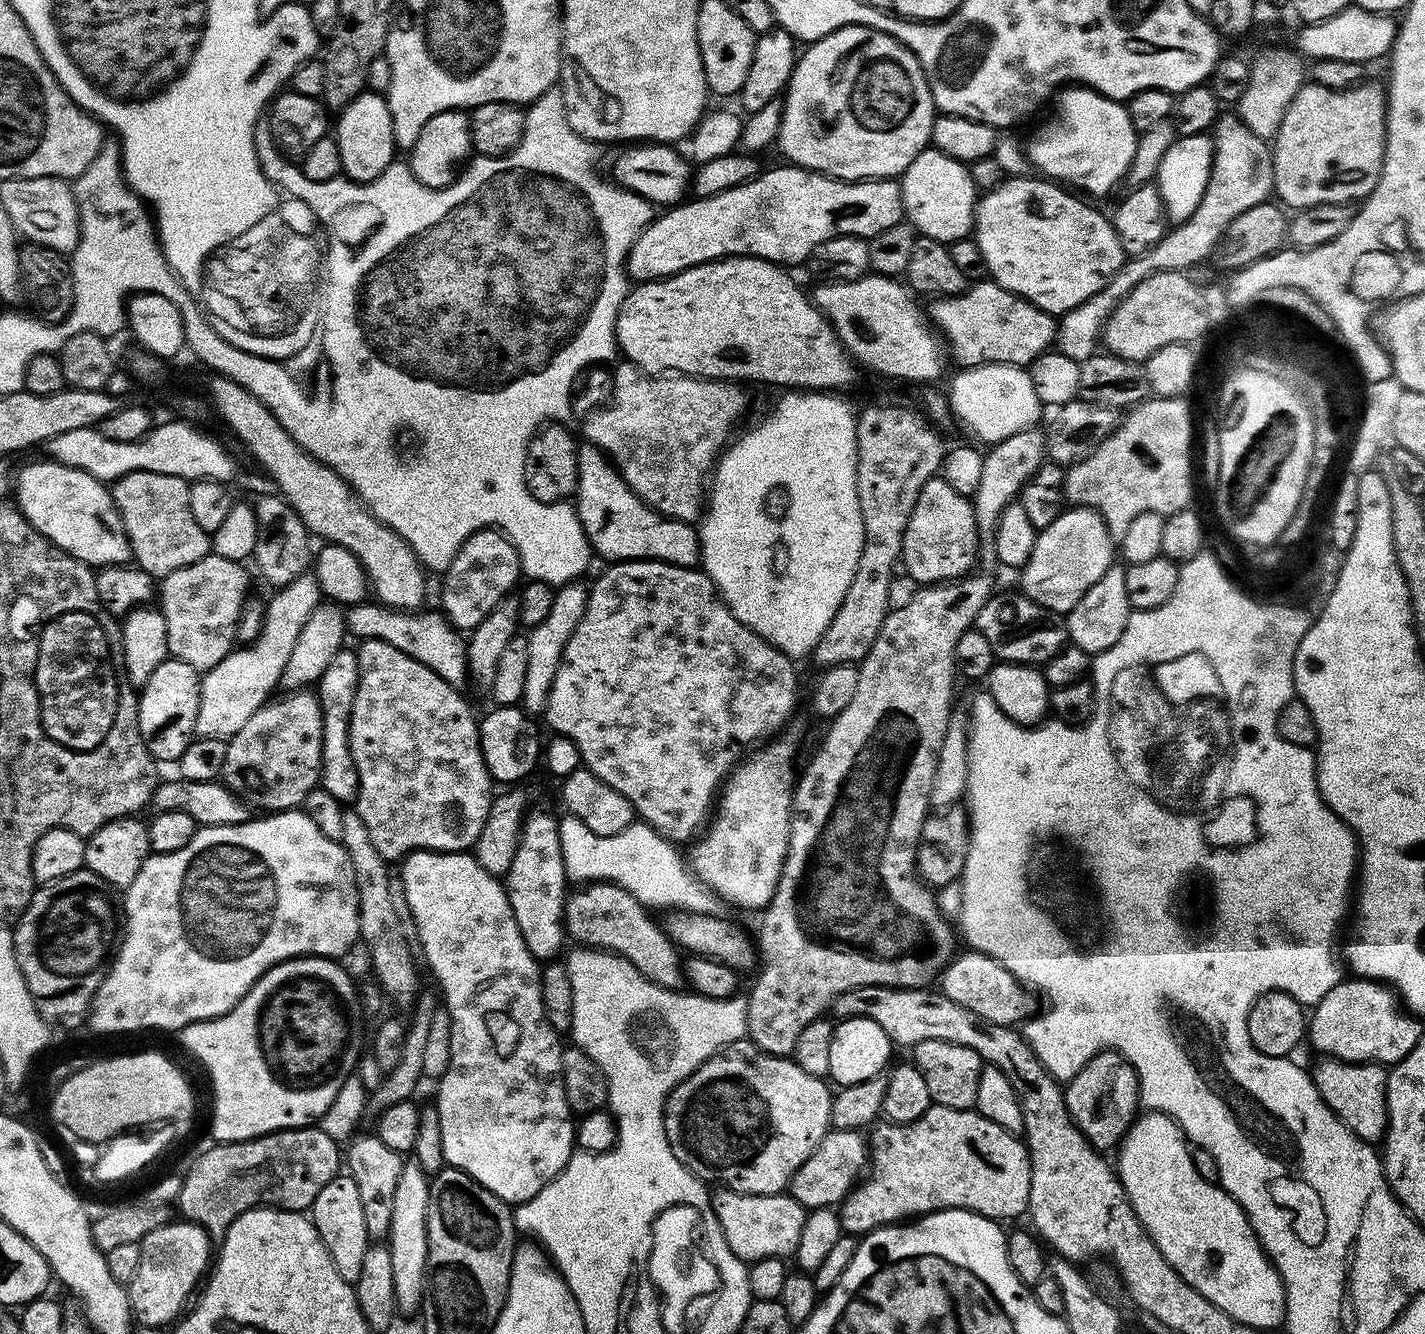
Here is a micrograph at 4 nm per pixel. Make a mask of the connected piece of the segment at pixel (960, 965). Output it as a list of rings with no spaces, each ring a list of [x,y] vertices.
[[[964,950],[953,956],[943,972],[939,973],[938,988],[946,998],[950,998],[950,1002],[966,1006],[966,1010],[991,1024],[1016,1026],[1027,1021],[1037,1011],[1037,997],[1016,980],[1014,974],[1006,970],[1006,966],[1002,966],[985,952]]]

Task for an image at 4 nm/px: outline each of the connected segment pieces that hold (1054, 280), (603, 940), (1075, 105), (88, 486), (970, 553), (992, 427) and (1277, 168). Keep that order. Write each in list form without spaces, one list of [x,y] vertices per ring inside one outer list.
[[[1027,175],[1015,178],[1004,178],[995,188],[985,191],[976,201],[976,218],[974,221],[974,239],[976,245],[982,250],[982,258],[988,267],[988,276],[995,283],[1003,286],[1007,292],[1012,292],[1015,296],[1021,296],[1023,300],[1029,300],[1034,306],[1038,306],[1044,312],[1053,314],[1063,314],[1072,308],[1077,308],[1086,298],[1098,294],[1110,282],[1112,275],[1118,271],[1125,262],[1126,253],[1118,234],[1114,230],[1111,219],[1107,215],[1103,216],[1096,208],[1091,208],[1087,204],[1087,199],[1079,200],[1067,187],[1053,182],[1048,178],[1036,178],[1040,180],[1030,180]]]
[[[588,882],[564,902],[564,927],[580,946],[607,950],[628,960],[651,984],[679,989],[684,984],[682,956],[667,931],[651,920],[649,909],[634,894],[607,882]]]
[[[1083,86],[1065,87],[1055,97],[1055,104],[1056,113],[1026,140],[1029,165],[1061,185],[1085,188],[1089,197],[1106,195],[1127,177],[1135,158],[1138,133],[1130,122],[1127,107]]]
[[[43,458],[28,464],[14,476],[14,500],[21,514],[32,523],[34,530],[42,533],[52,544],[59,546],[63,552],[69,552],[89,566],[106,564],[126,564],[132,560],[132,547],[122,526],[116,504],[112,500],[109,485],[102,480],[95,480],[77,468],[59,464],[57,460]]]
[[[933,478],[922,486],[918,502],[914,502],[914,514],[906,522],[906,534],[902,538],[900,560],[920,586],[943,584],[961,579],[977,567],[976,555],[980,552],[982,541],[976,528],[976,512],[972,500],[958,494],[950,482]]]
[[[979,364],[976,368],[960,368],[952,385],[946,388],[946,399],[953,417],[957,416],[984,446],[991,446],[1041,422],[1042,405],[1034,394],[1030,374],[1014,364]]]
[[[1306,82],[1294,94],[1294,102],[1290,102],[1290,110],[1286,110],[1286,118],[1282,118],[1282,126],[1276,131],[1272,154],[1272,178],[1274,181],[1274,192],[1281,205],[1289,204],[1292,210],[1302,208],[1316,208],[1319,204],[1352,204],[1363,201],[1364,197],[1371,194],[1376,188],[1380,177],[1380,171],[1384,165],[1384,139],[1388,133],[1388,105],[1386,103],[1386,92],[1383,87],[1376,84],[1361,82],[1350,88],[1327,88],[1321,84]]]

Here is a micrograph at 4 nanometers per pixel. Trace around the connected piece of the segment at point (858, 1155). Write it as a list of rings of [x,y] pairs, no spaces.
[[[829,1130],[814,1154],[798,1166],[790,1185],[790,1194],[805,1210],[839,1205],[856,1187],[870,1160],[869,1141],[860,1136],[863,1135],[856,1130]]]

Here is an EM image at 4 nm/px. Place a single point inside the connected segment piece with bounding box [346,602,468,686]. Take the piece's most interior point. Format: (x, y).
(429, 637)

